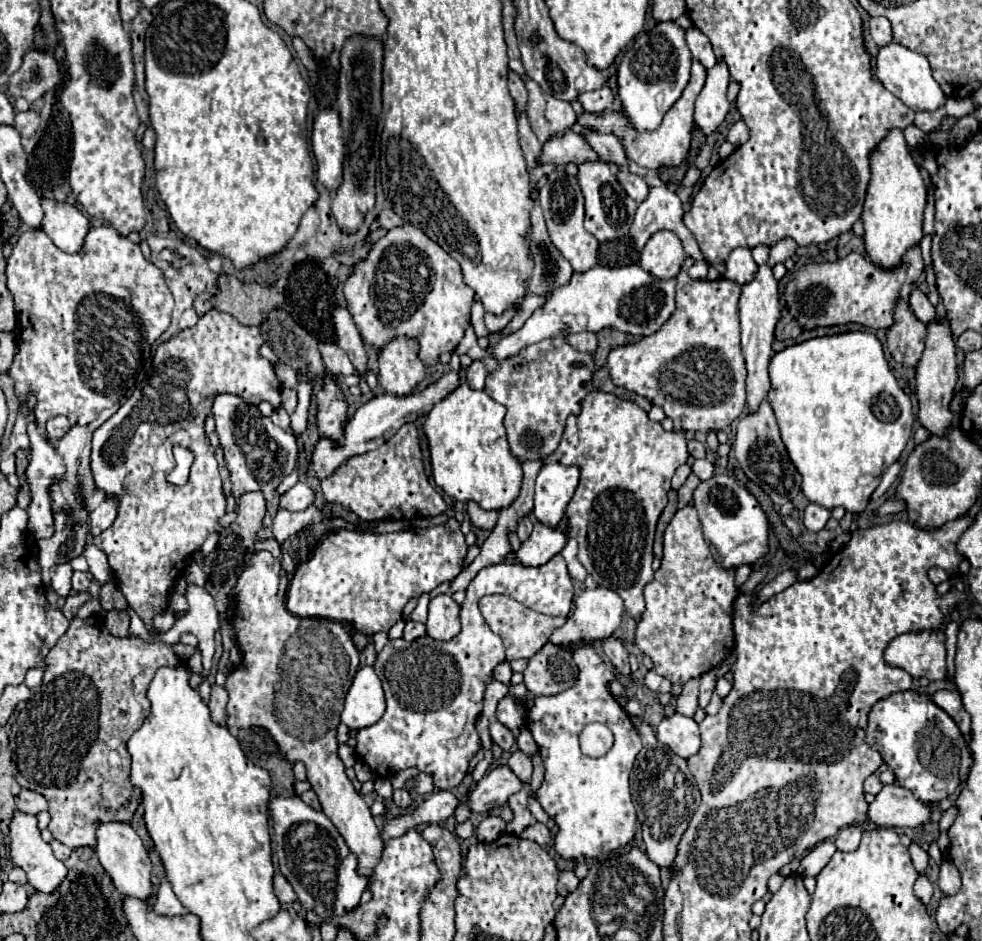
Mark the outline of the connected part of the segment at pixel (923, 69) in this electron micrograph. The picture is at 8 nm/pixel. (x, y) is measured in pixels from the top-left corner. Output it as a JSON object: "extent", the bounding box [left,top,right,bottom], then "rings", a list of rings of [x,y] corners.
{"extent":[876,43,946,111],"rings":[[[888,43],[886,47],[878,47],[876,77],[890,93],[894,93],[912,111],[934,111],[946,103],[946,95],[942,93],[940,85],[932,77],[932,69],[930,69],[928,59],[916,51],[910,51],[904,45]]]}

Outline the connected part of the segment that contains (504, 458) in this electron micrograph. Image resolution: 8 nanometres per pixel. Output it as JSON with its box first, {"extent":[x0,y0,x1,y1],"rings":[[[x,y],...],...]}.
{"extent":[424,383,522,509],"rings":[[[460,383],[452,395],[436,403],[424,415],[434,483],[456,501],[476,501],[482,509],[508,507],[520,493],[522,467],[510,455],[502,419],[506,407],[496,403],[486,391],[472,391]]]}

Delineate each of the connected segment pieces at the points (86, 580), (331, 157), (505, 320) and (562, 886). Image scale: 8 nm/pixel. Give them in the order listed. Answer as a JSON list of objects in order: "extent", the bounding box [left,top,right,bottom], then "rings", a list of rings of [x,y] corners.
[{"extent":[72,571,92,593],"rings":[[[74,571],[74,575],[72,575],[72,591],[74,591],[74,593],[86,591],[86,589],[88,589],[88,585],[90,585],[90,581],[92,581],[90,573],[82,573],[82,571]]]},{"extent":[312,109,344,191],"rings":[[[324,109],[314,119],[312,131],[312,151],[318,165],[318,181],[328,191],[338,191],[342,183],[342,163],[344,163],[344,139],[340,117],[334,109]]]},{"extent":[484,307,516,333],"rings":[[[508,307],[508,311],[504,311],[504,315],[492,315],[492,313],[486,313],[484,319],[486,319],[488,331],[492,333],[492,331],[498,331],[498,329],[504,329],[504,327],[512,321],[514,313],[516,313],[516,311],[512,311],[512,307]]]},{"extent":[558,871,578,897],"rings":[[[562,871],[560,875],[560,883],[558,883],[558,893],[562,897],[566,897],[570,891],[574,891],[578,887],[578,877],[574,875],[574,871]]]}]

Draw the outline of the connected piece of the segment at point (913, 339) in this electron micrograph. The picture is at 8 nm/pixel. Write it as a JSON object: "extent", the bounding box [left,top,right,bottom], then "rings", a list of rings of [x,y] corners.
{"extent":[888,303,926,367],"rings":[[[896,303],[896,323],[888,329],[888,351],[906,367],[916,367],[924,351],[926,327],[914,317],[912,309],[904,303]]]}

